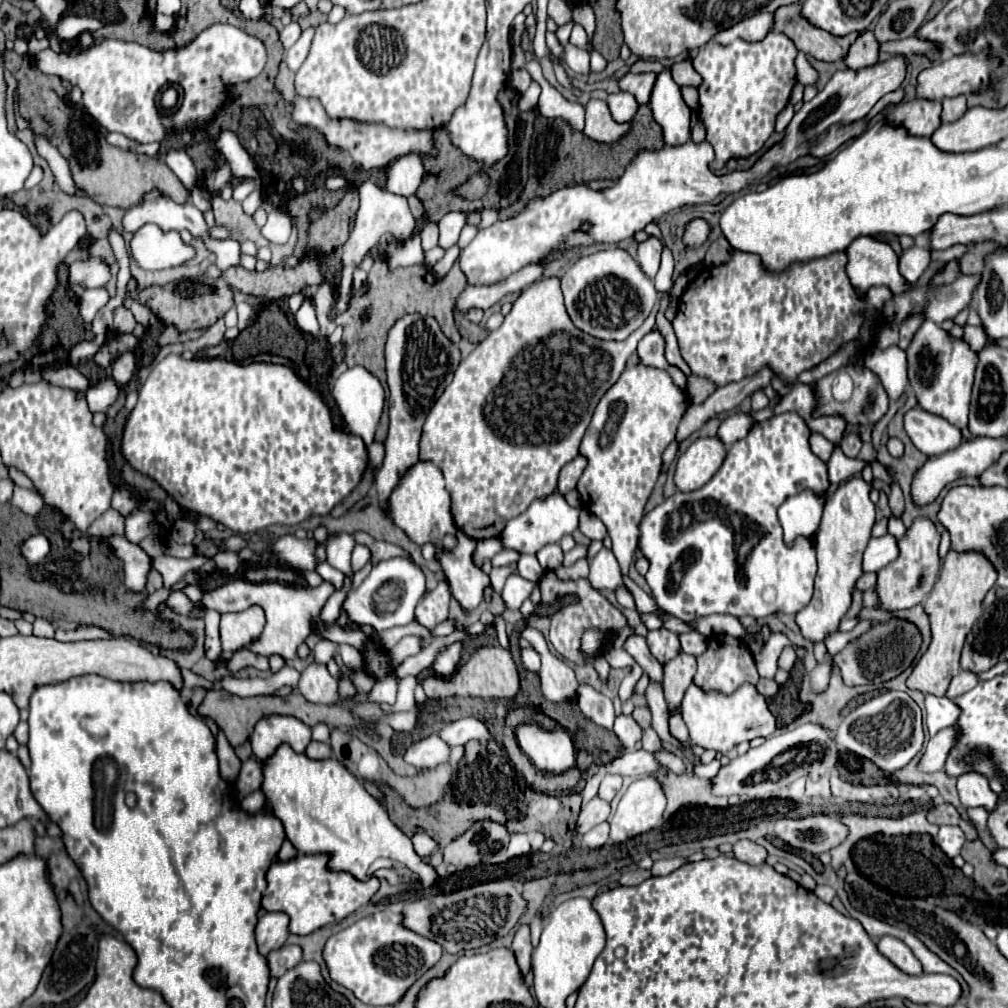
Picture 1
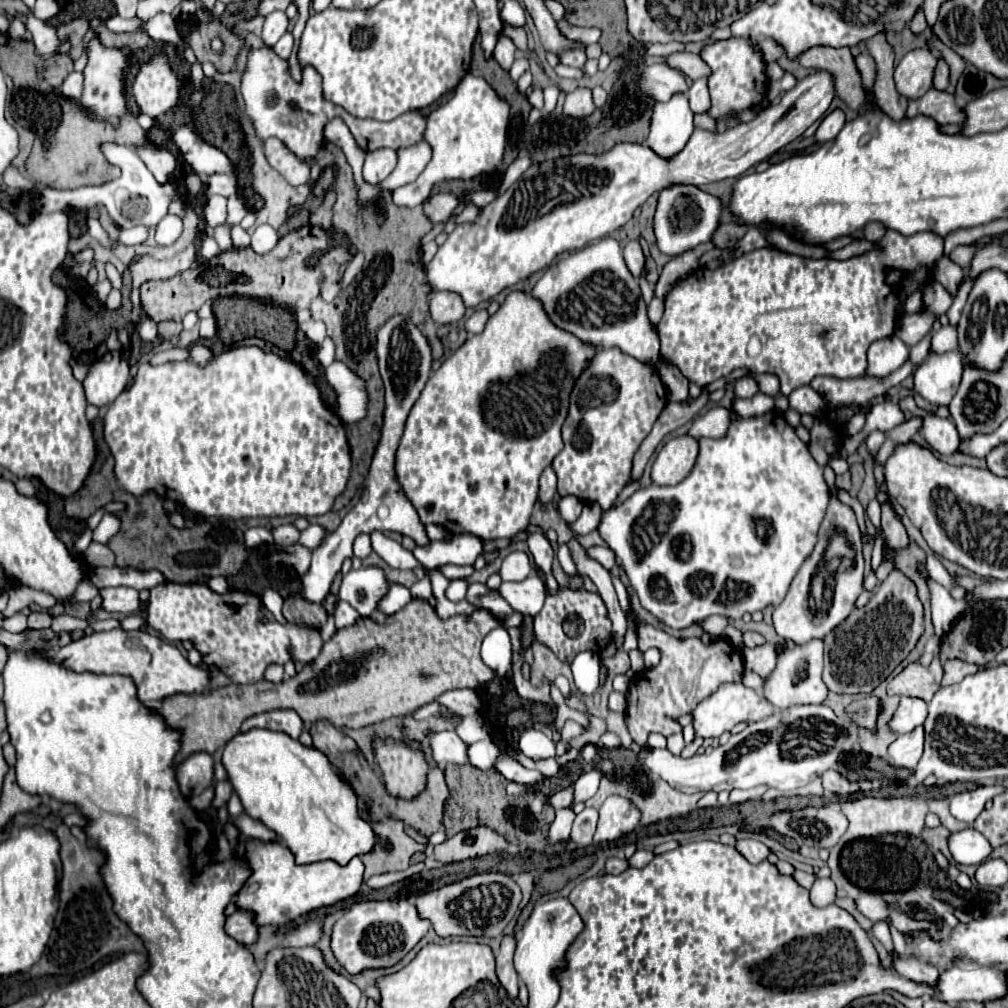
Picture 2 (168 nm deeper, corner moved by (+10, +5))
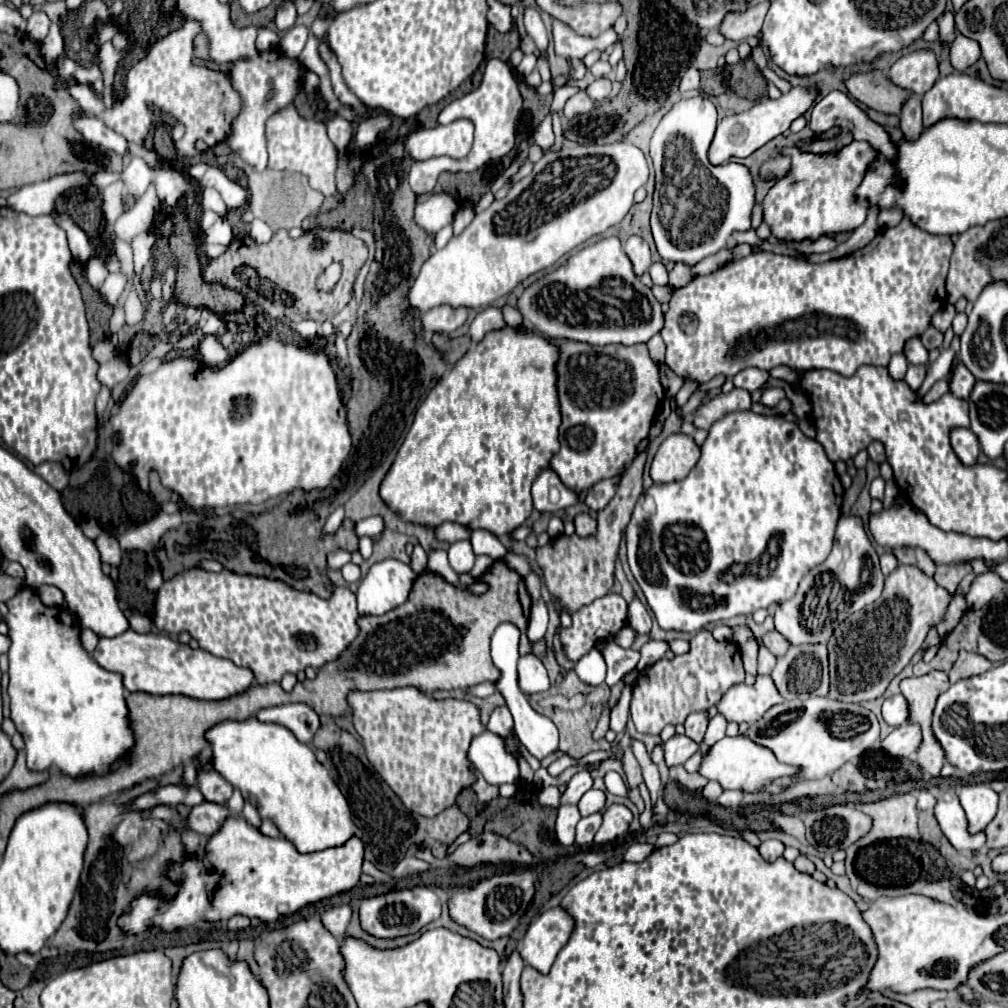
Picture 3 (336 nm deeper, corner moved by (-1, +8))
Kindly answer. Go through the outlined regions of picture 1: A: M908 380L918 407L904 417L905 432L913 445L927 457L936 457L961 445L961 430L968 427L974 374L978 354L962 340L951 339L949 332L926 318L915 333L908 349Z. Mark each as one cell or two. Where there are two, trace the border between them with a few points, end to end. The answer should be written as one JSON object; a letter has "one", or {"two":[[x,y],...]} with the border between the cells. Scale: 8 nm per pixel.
{"A":{"two":[[918,406],[943,416],[960,430]]}}

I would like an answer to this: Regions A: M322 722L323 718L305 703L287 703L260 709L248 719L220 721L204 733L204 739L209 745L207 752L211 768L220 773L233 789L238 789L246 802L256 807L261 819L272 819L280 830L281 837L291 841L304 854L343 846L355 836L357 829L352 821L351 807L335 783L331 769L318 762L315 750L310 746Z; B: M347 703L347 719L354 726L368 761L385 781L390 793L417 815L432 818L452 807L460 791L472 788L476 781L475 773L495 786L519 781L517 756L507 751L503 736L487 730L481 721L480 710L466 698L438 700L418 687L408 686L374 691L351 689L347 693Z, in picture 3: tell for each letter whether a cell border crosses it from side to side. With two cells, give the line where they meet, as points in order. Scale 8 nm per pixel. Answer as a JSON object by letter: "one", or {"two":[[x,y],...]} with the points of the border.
{"A":{"two":[[254,716],[263,722],[282,724],[301,742],[309,745]]},"B":{"two":[[486,730],[480,732],[468,744],[468,761],[476,772]]}}

